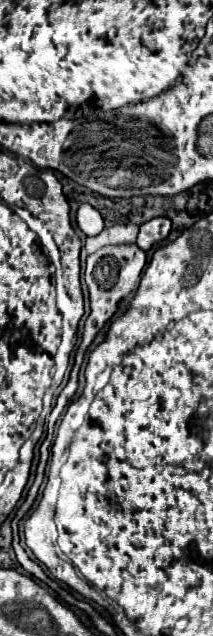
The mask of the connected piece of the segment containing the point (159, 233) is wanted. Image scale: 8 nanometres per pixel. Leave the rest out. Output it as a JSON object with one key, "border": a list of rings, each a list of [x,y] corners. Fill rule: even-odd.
{"border":[[[163,216],[161,218],[153,218],[153,220],[145,222],[145,224],[141,224],[139,236],[137,236],[137,246],[147,252],[155,244],[163,242],[167,238],[169,230],[171,230],[171,220],[169,218],[163,218]]]}

